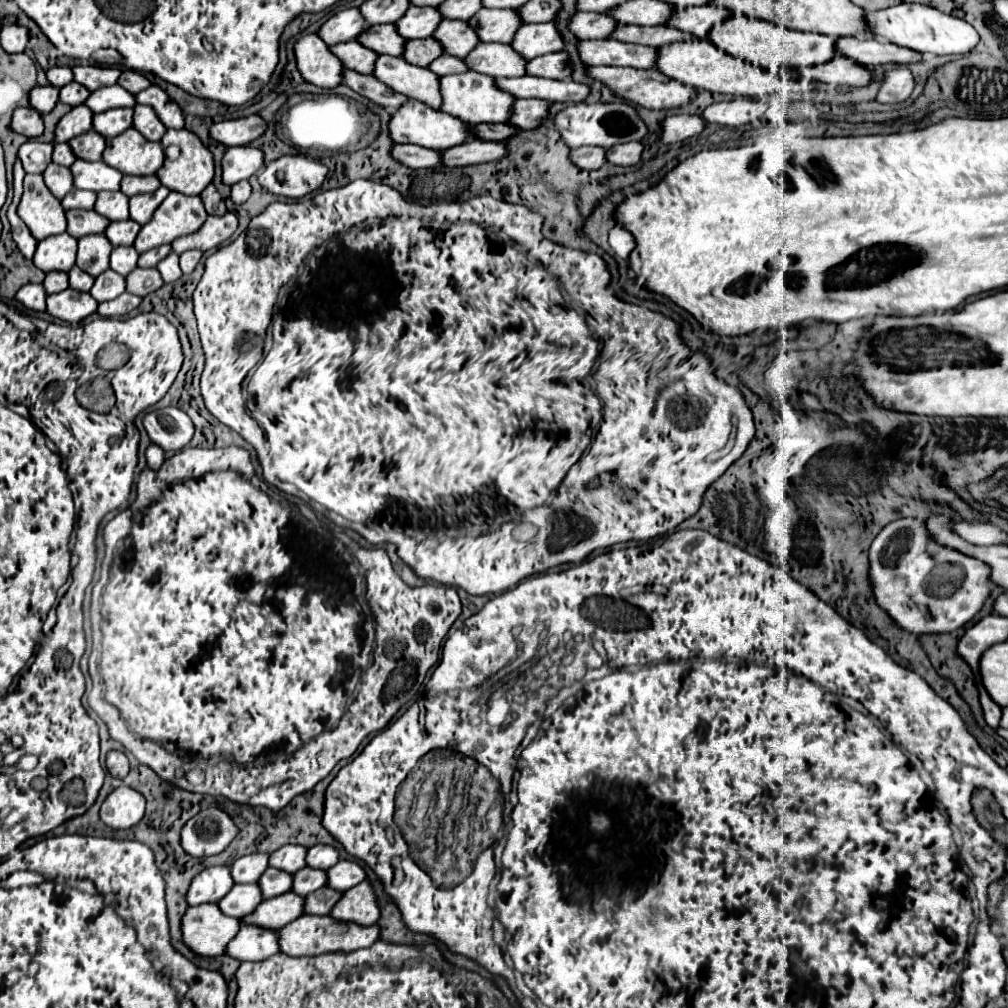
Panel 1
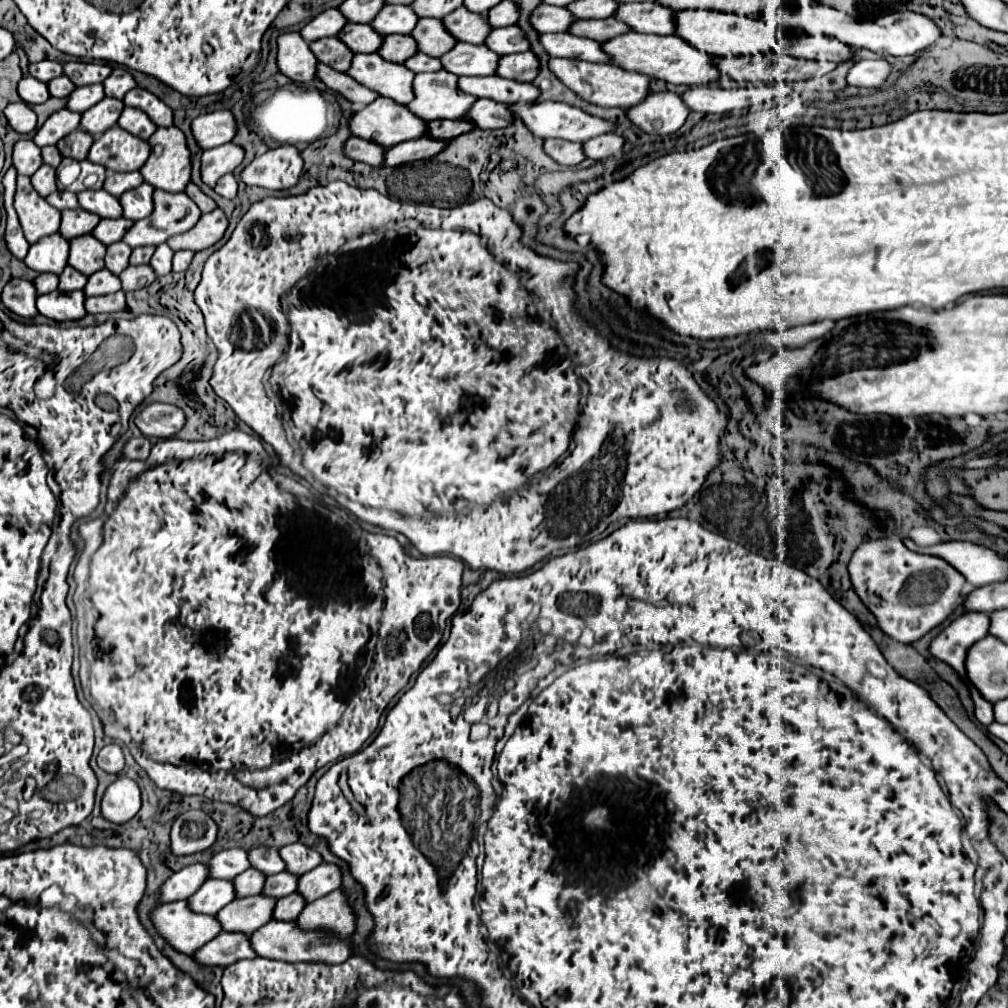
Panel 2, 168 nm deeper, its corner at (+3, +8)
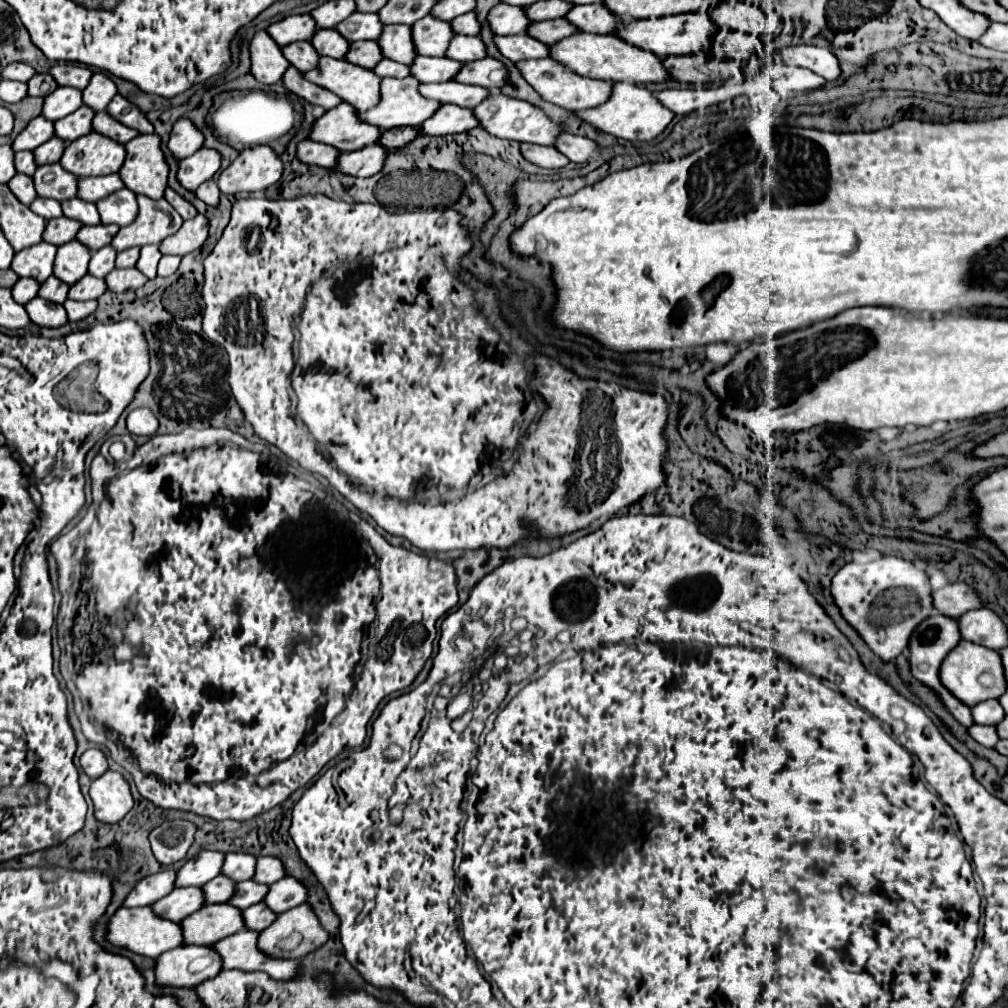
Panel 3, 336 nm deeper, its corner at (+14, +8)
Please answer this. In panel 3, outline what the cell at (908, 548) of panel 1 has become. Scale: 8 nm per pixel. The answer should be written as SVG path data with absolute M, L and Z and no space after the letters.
M884 556L868 564L848 562L832 578L830 594L842 618L882 662L894 662L906 648L912 630L932 612L928 574L916 564L894 556Z

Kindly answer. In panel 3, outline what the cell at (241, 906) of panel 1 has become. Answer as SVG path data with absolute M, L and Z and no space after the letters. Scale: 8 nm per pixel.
M174 888L164 898L156 900L150 908L160 918L168 918L172 922L180 922L192 912L204 906L204 894L200 888Z

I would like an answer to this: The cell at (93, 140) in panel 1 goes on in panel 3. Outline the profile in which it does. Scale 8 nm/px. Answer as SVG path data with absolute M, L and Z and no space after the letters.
M50 138L48 144L42 144L38 146L32 154L34 154L34 160L38 166L42 164L52 164L52 162L58 162L62 158L62 152L64 152L64 142L60 138Z

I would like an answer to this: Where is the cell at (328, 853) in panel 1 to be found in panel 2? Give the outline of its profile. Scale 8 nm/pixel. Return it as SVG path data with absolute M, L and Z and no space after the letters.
M289 844L281 848L281 858L287 862L287 870L303 876L305 872L313 870L323 862L321 854L315 848L309 848L305 844Z

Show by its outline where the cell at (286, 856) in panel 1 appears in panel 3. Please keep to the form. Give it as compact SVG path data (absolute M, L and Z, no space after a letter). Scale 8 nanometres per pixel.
M226 854L224 856L224 866L222 866L222 874L232 878L234 882L242 882L242 880L250 880L256 868L256 858L250 854Z

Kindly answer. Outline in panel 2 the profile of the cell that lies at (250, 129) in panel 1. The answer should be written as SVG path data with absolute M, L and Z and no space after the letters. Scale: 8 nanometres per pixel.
M217 110L211 114L203 114L191 124L193 136L203 150L227 144L237 134L237 120L231 110Z

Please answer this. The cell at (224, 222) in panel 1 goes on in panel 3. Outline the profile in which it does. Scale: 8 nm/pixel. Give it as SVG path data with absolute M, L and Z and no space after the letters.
M198 214L182 224L182 228L172 234L172 238L164 238L160 244L162 254L176 254L176 256L186 256L194 250L198 250L208 238L208 220Z

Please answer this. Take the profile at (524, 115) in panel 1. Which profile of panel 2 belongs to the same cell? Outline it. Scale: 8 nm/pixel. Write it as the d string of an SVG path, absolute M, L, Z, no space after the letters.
M479 98L471 112L467 114L467 120L471 120L477 128L507 128L513 124L513 114L511 114L511 104L505 102L491 102L491 98Z

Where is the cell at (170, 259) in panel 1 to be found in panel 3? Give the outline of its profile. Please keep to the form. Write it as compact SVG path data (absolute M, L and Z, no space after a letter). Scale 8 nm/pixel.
M144 246L140 250L140 258L138 258L136 268L148 278L156 278L156 266L158 266L160 258L162 258L162 254L160 254L158 246Z

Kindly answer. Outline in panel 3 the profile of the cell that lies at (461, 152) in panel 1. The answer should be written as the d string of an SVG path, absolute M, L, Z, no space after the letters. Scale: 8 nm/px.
M364 146L364 150L354 150L352 154L340 152L340 158L334 166L334 170L342 170L342 174L348 176L358 176L358 178L368 178L374 176L386 158L388 150L382 146Z

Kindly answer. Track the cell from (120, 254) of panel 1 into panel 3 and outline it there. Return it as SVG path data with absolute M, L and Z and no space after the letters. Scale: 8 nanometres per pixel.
M104 246L102 250L96 250L92 254L88 272L96 278L106 278L106 274L114 270L114 260L116 260L116 250L112 246Z

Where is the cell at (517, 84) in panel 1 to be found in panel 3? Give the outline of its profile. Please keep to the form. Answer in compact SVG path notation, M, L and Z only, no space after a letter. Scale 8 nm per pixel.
M448 80L440 84L420 84L420 94L440 104L456 104L462 108L474 108L490 94L490 90L482 86L466 86L466 84Z

